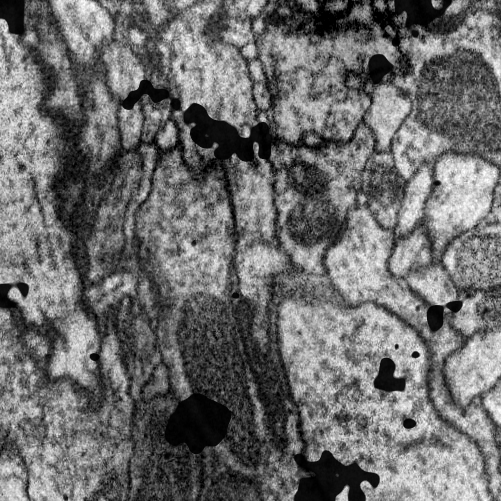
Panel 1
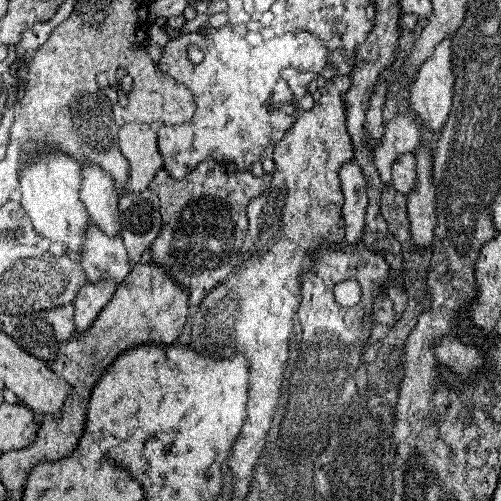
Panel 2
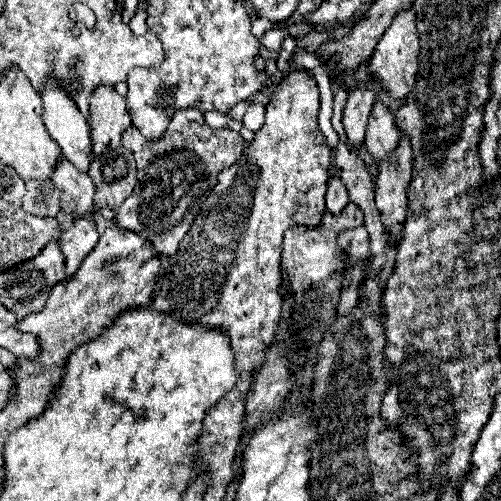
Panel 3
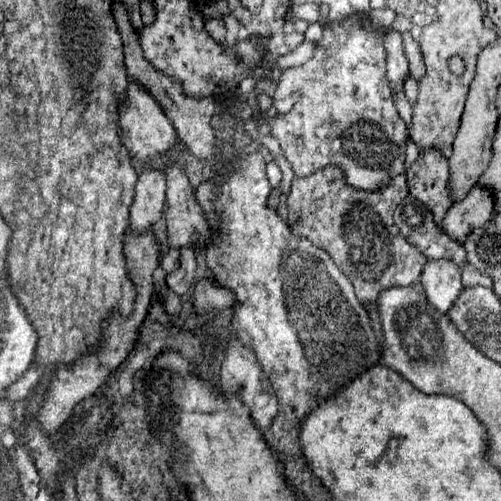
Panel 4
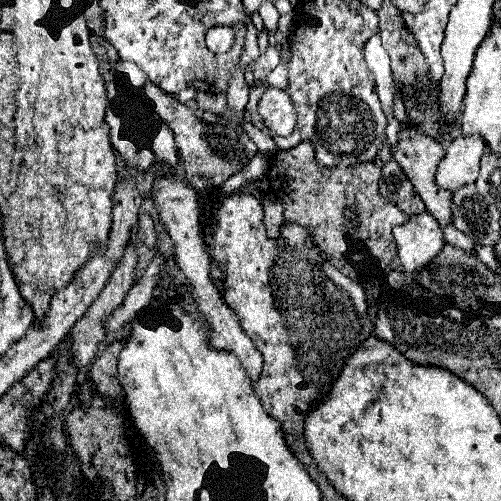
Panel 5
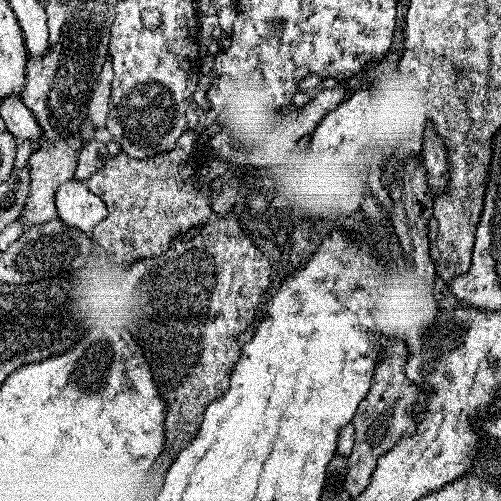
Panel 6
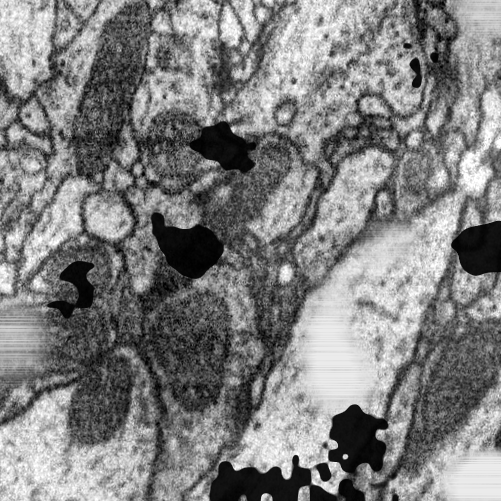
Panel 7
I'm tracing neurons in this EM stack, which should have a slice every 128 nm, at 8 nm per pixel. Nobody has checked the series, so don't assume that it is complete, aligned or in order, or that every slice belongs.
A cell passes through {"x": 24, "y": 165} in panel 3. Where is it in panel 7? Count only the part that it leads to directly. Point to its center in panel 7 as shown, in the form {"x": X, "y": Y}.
{"x": 22, "y": 7}

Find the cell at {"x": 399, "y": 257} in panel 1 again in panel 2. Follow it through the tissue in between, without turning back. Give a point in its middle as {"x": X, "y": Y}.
{"x": 104, "y": 258}

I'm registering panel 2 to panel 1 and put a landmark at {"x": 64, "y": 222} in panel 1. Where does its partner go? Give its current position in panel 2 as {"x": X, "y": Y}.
{"x": 463, "y": 259}

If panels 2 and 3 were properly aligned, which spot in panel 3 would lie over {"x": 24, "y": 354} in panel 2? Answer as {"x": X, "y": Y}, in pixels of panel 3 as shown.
{"x": 8, "y": 312}

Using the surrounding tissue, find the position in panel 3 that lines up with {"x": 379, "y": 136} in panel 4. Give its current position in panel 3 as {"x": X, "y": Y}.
{"x": 151, "y": 88}

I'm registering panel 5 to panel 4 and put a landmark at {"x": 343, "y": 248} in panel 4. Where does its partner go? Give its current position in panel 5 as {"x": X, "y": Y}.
{"x": 324, "y": 219}

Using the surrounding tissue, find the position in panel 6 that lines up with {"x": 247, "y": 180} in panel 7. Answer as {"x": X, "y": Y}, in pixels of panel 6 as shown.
{"x": 219, "y": 153}

